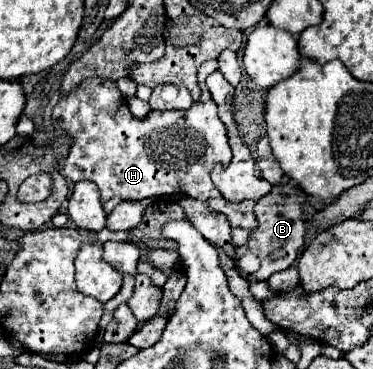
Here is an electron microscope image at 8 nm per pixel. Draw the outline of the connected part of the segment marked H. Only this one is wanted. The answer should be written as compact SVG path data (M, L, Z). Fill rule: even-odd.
M207 61L199 67L199 85L203 91L201 103L185 111L153 110L145 119L137 119L129 113L129 105L119 93L115 81L91 77L79 83L75 91L59 99L51 115L55 131L67 131L75 139L71 153L65 161L63 175L73 183L93 181L99 187L103 203L111 197L143 199L173 195L175 189L185 189L185 195L207 203L217 213L223 213L229 219L231 227L241 227L249 233L255 231L255 201L231 203L215 189L211 181L211 171L215 165L227 167L231 163L227 129L221 123L217 115L217 105L205 87L205 77L215 69L217 61ZM171 127L191 129L199 135L165 135Z

